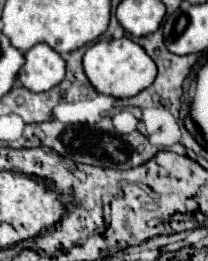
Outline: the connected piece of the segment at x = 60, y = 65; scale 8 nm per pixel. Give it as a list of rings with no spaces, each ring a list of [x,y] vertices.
[[[35,44],[25,52],[25,64],[17,78],[31,92],[47,92],[65,78],[65,60],[49,44]]]

